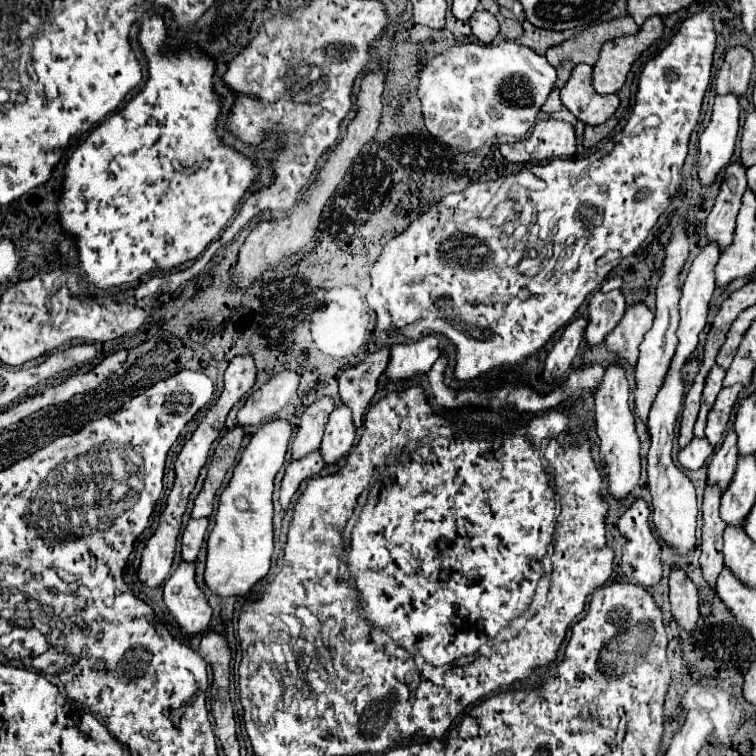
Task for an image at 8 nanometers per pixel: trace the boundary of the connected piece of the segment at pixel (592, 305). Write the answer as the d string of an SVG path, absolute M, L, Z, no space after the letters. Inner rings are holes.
M614 289L610 293L596 291L588 303L590 309L590 323L586 327L586 341L590 345L598 345L606 339L610 329L622 319L622 313L626 311L626 301L620 289Z

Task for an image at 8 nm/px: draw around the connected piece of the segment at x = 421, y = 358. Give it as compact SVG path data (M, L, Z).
M424 335L418 341L408 341L392 347L390 363L386 369L386 375L392 381L400 379L412 379L420 373L428 373L428 369L436 363L440 357L438 351L438 337Z

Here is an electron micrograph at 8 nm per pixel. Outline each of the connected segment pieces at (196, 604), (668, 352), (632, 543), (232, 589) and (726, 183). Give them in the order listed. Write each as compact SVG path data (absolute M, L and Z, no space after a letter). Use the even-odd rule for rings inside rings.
M180 563L164 585L164 603L184 633L200 633L206 629L212 609L208 597L196 585L196 563Z
M680 221L674 231L672 237L666 245L666 253L664 253L664 261L662 261L662 275L656 287L656 317L654 317L654 325L652 329L644 335L644 341L640 345L640 359L636 365L636 415L642 417L644 421L648 419L648 411L652 407L652 401L662 385L662 379L666 375L666 369L674 357L678 339L676 339L676 329L680 323L680 313L678 313L678 303L680 303L680 285L678 285L678 275L688 259L688 233L686 233L686 223Z
M636 497L630 507L624 509L624 513L620 515L618 519L618 531L620 535L626 539L624 547L622 547L622 571L634 581L634 583L640 583L644 587L652 587L660 581L660 575L662 575L662 565L660 565L660 539L654 537L652 529L650 529L650 509L648 509L648 503L642 499L642 497Z
M274 419L258 427L248 447L244 449L240 463L236 465L230 483L220 495L216 513L216 525L208 537L208 559L204 579L206 585L222 597L246 595L256 581L260 581L268 569L274 553L272 537L272 491L276 471L284 465L284 455L292 425L286 419Z
M734 161L724 169L720 193L706 219L706 235L708 239L718 241L720 251L726 249L726 245L730 245L744 191L746 191L746 167L740 161Z

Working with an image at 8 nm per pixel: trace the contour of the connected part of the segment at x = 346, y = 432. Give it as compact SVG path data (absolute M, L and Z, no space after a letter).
M340 405L330 413L330 421L326 425L326 433L320 445L324 463L332 465L340 461L340 457L346 457L354 441L356 441L356 427L352 423L352 411L346 405Z

